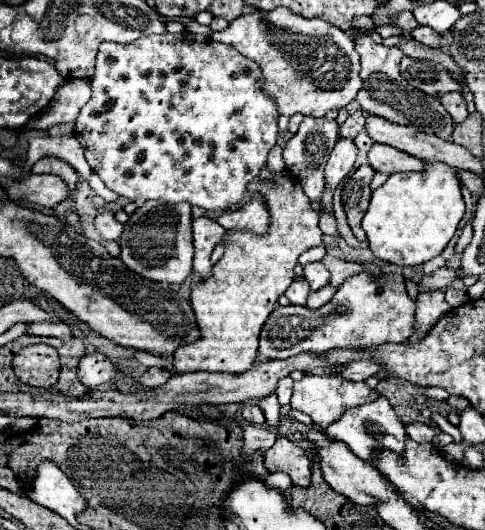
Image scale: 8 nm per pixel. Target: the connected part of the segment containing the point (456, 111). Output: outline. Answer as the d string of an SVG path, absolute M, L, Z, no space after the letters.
M459 92L443 94L443 96L439 96L439 102L441 102L441 104L445 106L445 110L451 114L451 118L453 118L455 124L463 122L463 120L469 116L467 106L465 106L465 100L463 100L463 96L461 96Z

